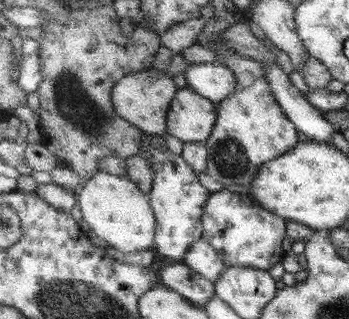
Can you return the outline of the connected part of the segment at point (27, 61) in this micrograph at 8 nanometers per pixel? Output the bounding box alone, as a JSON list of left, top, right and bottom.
[19,37,45,94]

